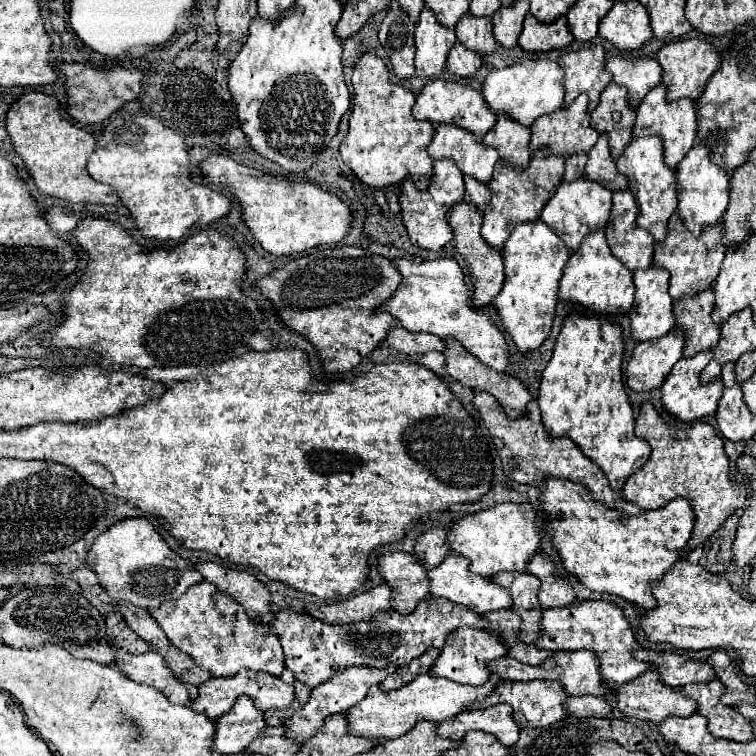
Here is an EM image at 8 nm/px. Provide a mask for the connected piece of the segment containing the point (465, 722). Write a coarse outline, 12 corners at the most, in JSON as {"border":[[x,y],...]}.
{"border":[[510,705],[458,713],[438,735],[460,741],[470,729],[490,733],[506,747],[518,741]]}

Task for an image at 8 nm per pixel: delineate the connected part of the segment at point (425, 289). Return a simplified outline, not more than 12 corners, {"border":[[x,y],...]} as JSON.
{"border":[[396,259],[388,311],[404,329],[454,337],[494,371],[508,343],[468,305],[456,259]]}

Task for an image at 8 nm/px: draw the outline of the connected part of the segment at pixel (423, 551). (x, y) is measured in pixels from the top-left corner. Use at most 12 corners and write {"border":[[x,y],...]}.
{"border":[[428,529],[418,537],[412,555],[426,569],[452,553],[446,529]]}

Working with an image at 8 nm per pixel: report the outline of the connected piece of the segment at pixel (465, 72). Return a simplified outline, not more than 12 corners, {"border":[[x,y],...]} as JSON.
{"border":[[454,45],[446,69],[456,77],[472,77],[482,65],[478,53]]}

